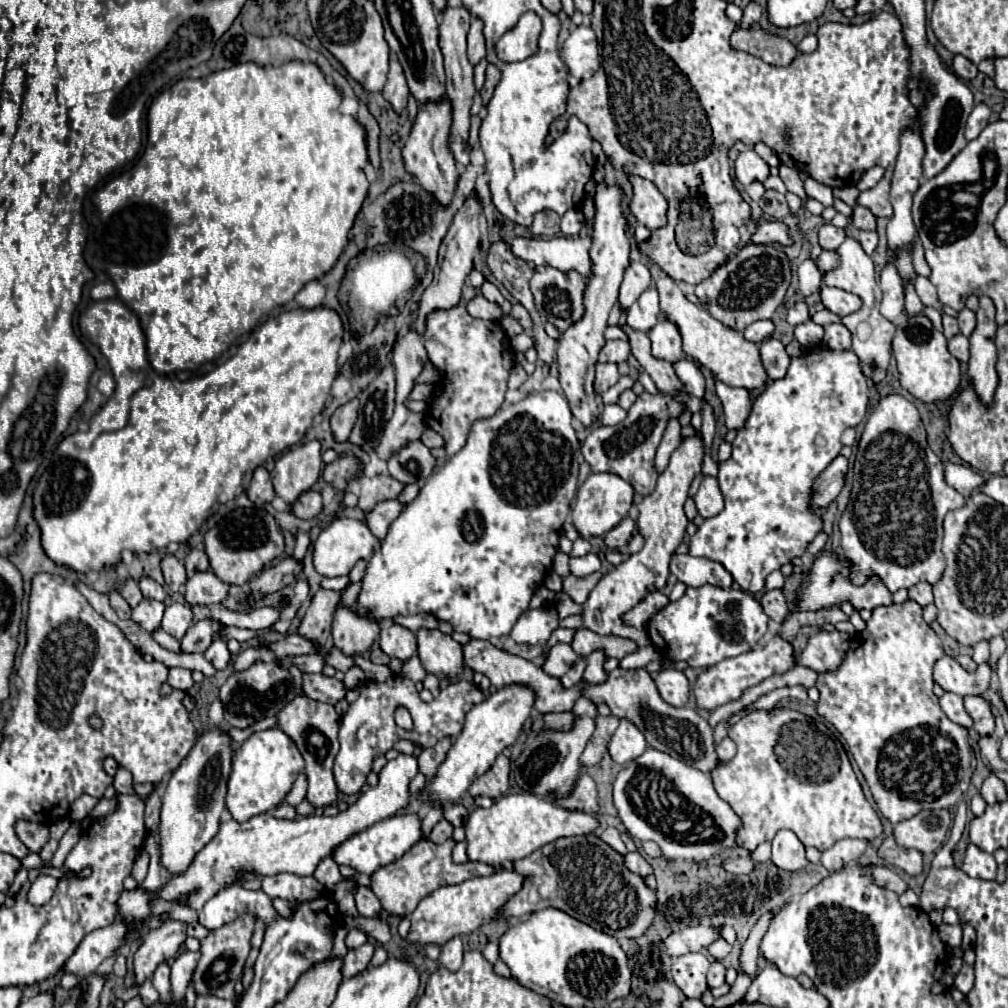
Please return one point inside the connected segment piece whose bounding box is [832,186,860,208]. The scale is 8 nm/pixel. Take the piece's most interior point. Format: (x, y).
(848, 194)

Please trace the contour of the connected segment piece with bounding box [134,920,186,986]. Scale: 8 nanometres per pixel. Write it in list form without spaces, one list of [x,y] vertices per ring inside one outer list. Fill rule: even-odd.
[[[164,920],[160,928],[146,934],[144,942],[134,954],[134,976],[136,986],[142,986],[158,968],[158,964],[174,958],[186,940],[186,924],[178,920]]]

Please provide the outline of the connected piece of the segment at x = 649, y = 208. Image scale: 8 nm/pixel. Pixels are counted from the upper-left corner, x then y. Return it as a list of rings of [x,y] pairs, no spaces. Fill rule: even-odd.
[[[628,176],[632,184],[632,200],[630,212],[636,216],[638,224],[644,224],[648,230],[656,230],[666,226],[666,198],[658,192],[658,188],[640,176]]]

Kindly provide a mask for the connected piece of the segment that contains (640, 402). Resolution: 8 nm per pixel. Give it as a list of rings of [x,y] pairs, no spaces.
[[[644,392],[638,396],[638,400],[628,410],[628,416],[624,422],[620,422],[616,426],[594,428],[586,436],[586,440],[580,444],[580,452],[582,452],[584,460],[590,464],[592,472],[616,474],[622,480],[630,482],[638,494],[642,494],[642,496],[652,494],[652,490],[656,486],[656,478],[658,478],[658,472],[654,470],[656,448],[662,440],[668,418],[680,416],[682,412],[684,412],[684,406],[680,402],[676,402],[672,396],[662,394],[662,392],[658,396],[652,396],[652,394]]]

